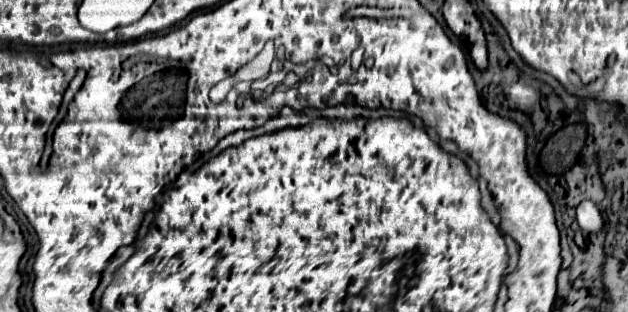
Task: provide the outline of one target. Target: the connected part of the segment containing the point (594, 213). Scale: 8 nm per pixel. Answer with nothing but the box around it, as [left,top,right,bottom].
[576,199,604,233]

